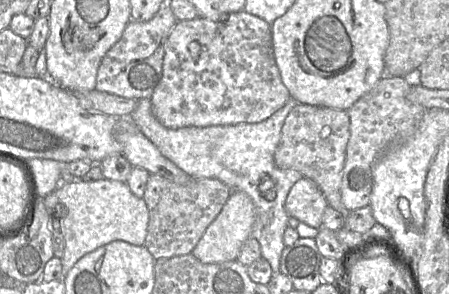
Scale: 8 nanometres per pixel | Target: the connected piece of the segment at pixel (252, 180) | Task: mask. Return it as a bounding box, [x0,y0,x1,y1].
[129,98,304,273]

